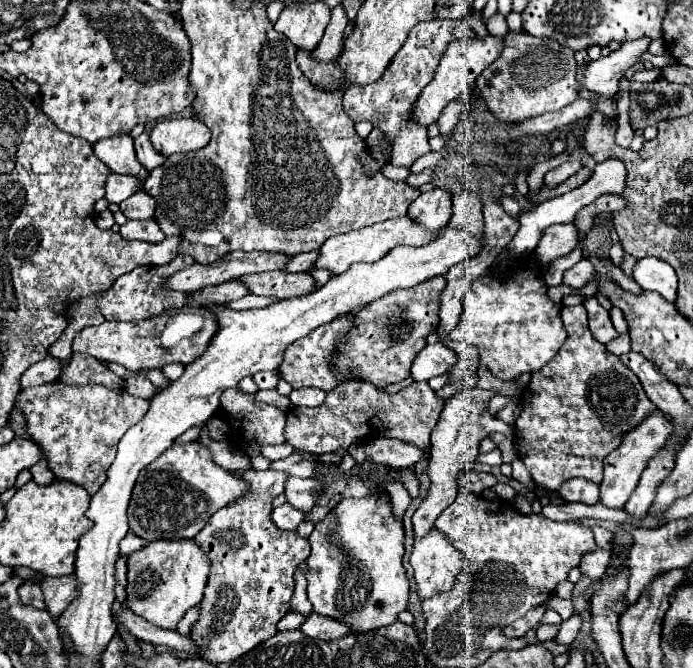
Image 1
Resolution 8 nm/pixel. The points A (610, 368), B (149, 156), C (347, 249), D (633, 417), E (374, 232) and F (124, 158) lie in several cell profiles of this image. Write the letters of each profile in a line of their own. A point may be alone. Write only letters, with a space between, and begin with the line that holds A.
A D
B
C E
F

